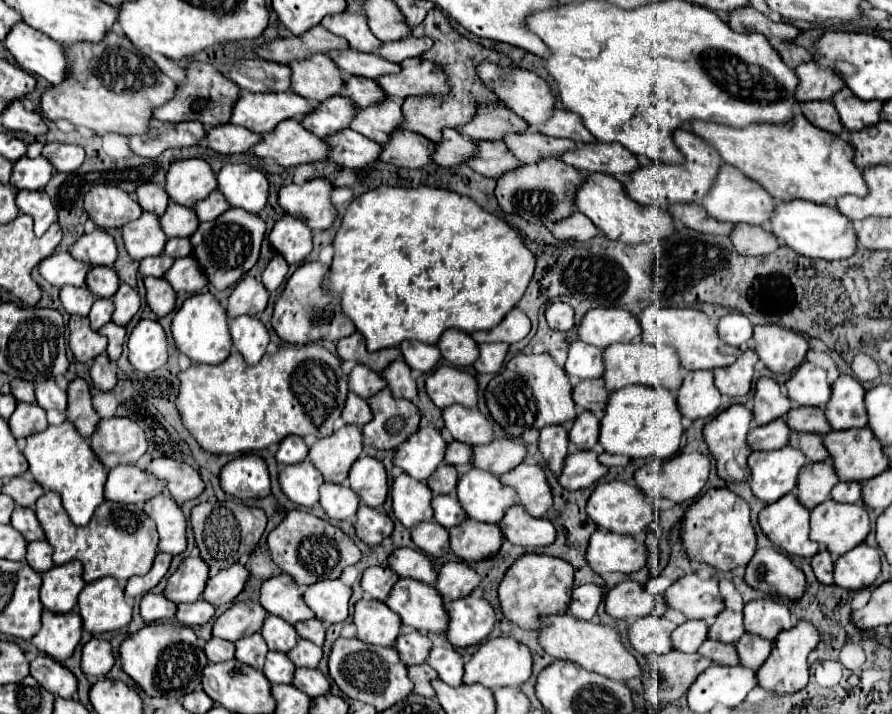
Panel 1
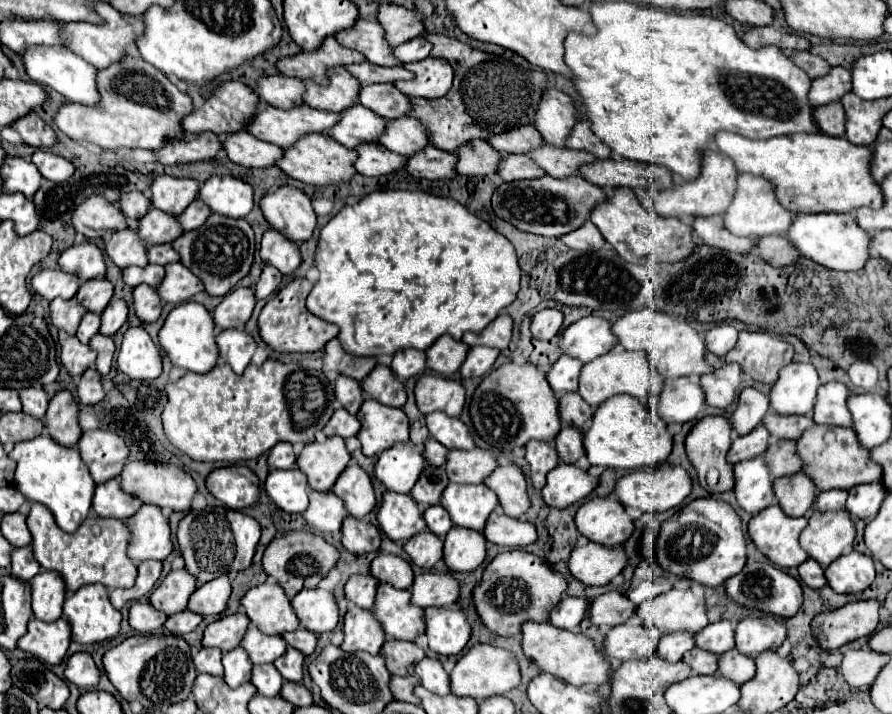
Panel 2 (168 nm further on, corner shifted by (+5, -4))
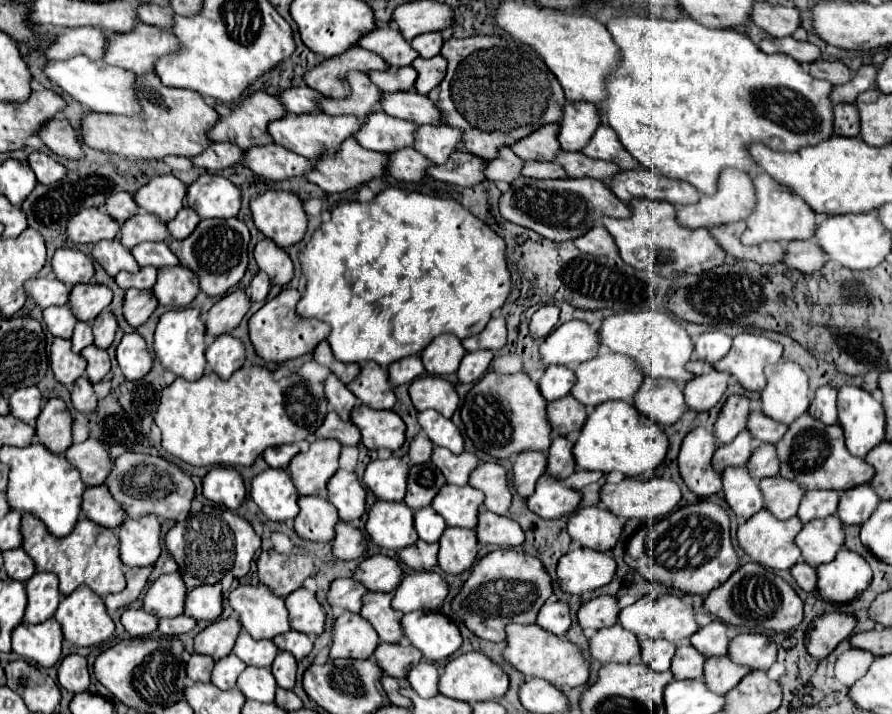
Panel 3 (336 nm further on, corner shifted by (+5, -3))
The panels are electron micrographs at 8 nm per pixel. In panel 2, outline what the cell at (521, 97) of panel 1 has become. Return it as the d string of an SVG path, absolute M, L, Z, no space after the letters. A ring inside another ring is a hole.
M545 88L531 122L547 144L563 146L567 132L575 124L575 106L571 98L555 88Z

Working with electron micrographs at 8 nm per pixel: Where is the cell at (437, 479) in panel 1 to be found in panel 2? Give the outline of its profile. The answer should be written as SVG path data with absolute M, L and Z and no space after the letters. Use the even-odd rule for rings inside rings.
M427 466L417 484L413 486L411 490L411 496L417 500L419 506L433 506L433 504L439 504L441 500L441 494L443 490L447 488L449 484L449 478L445 474L445 468L435 468L435 466Z

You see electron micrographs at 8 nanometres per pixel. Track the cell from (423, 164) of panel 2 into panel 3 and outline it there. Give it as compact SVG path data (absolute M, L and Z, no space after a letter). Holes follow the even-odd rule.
M457 151L451 155L447 163L431 167L429 175L445 183L471 187L471 185L479 185L481 181L485 181L485 173L483 173L485 167L487 167L485 159L479 159L471 153Z

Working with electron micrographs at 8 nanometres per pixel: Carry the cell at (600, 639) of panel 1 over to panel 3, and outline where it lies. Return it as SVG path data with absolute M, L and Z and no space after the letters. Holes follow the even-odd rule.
M507 625L507 647L503 649L503 659L525 677L539 677L555 687L579 687L589 679L589 663L577 645L559 639L539 625Z

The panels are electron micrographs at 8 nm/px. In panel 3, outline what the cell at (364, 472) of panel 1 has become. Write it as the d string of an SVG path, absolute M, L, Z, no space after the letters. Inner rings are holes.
M339 469L327 483L327 499L335 505L339 519L349 523L363 515L365 511L365 489L359 485L355 473Z

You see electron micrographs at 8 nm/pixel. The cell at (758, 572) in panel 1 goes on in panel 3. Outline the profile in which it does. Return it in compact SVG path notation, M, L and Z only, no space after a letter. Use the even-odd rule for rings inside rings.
M747 563L739 567L723 585L713 589L705 597L703 609L721 619L723 623L745 627L751 633L785 633L803 621L803 601L793 591L793 587L785 583L779 575L775 575L771 569L761 567L759 563Z

